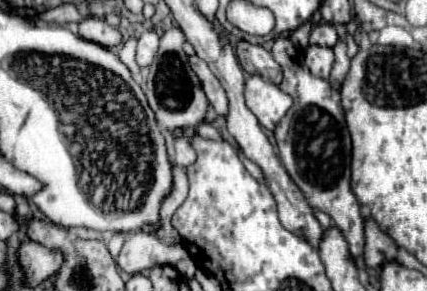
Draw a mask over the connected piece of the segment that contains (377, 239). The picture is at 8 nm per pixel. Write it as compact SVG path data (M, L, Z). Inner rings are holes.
M369 217L365 223L365 265L369 269L381 269L389 261L397 261L395 241L379 229L379 225Z

